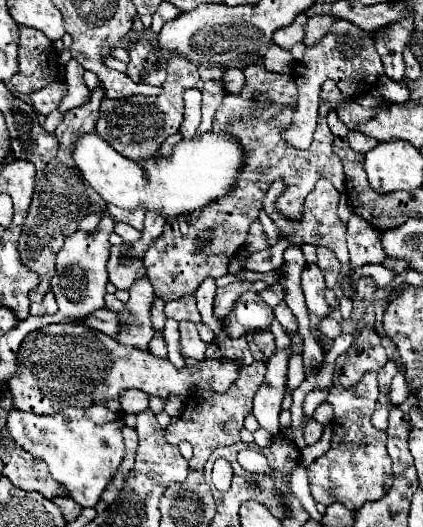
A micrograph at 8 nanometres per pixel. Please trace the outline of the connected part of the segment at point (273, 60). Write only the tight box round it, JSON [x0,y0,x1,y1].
[262,45,294,73]

